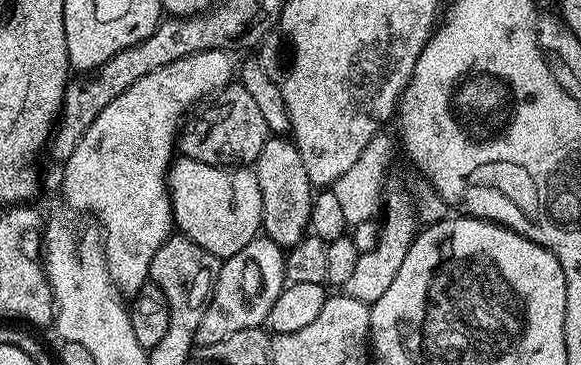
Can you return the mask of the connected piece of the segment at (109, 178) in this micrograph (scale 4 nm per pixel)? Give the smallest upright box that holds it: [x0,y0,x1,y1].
[61,50,235,296]

